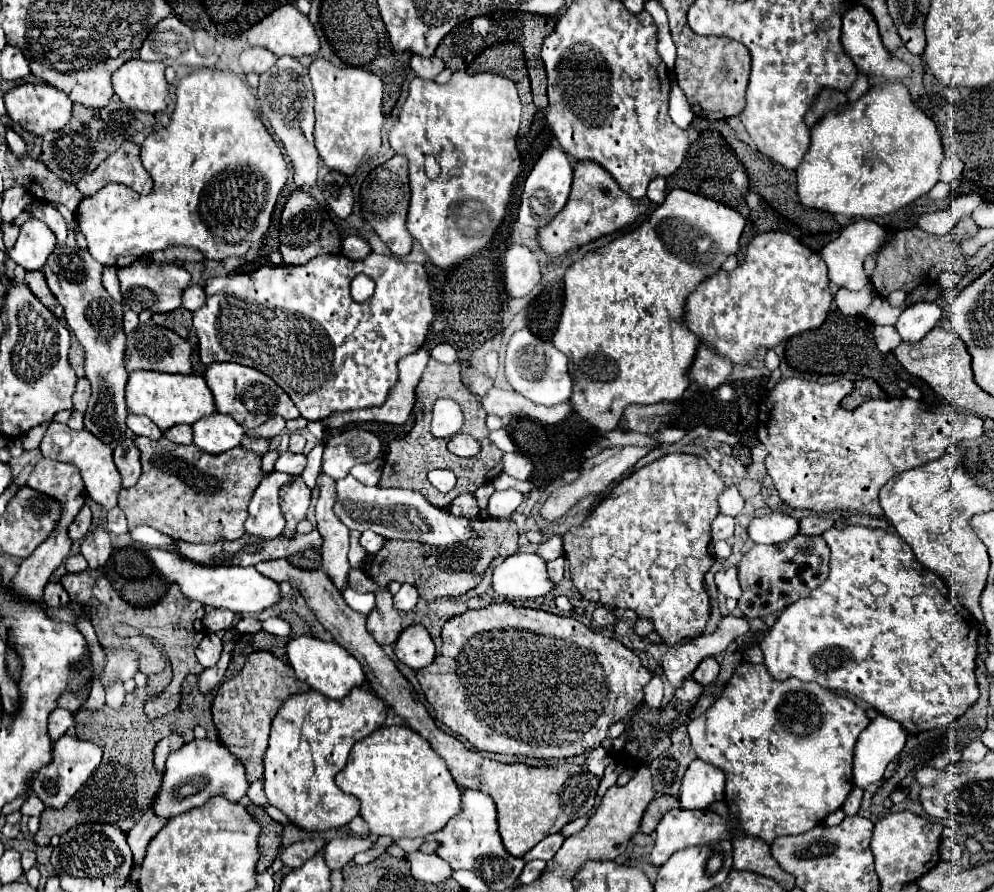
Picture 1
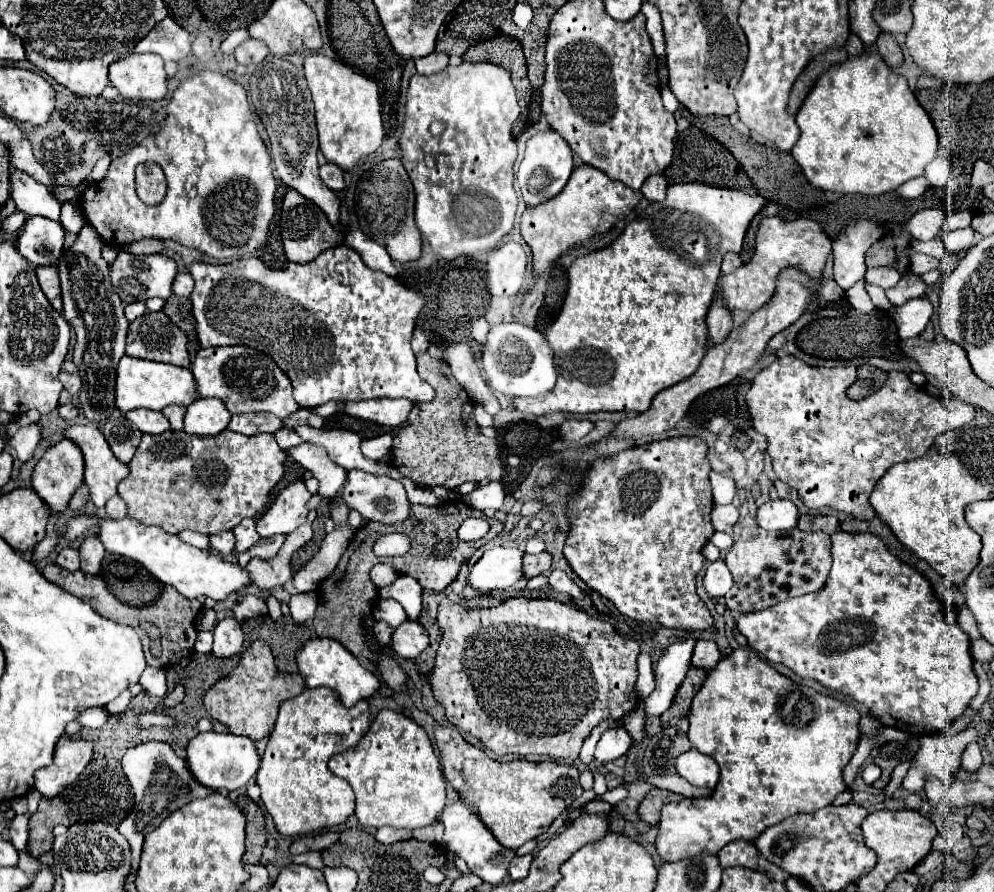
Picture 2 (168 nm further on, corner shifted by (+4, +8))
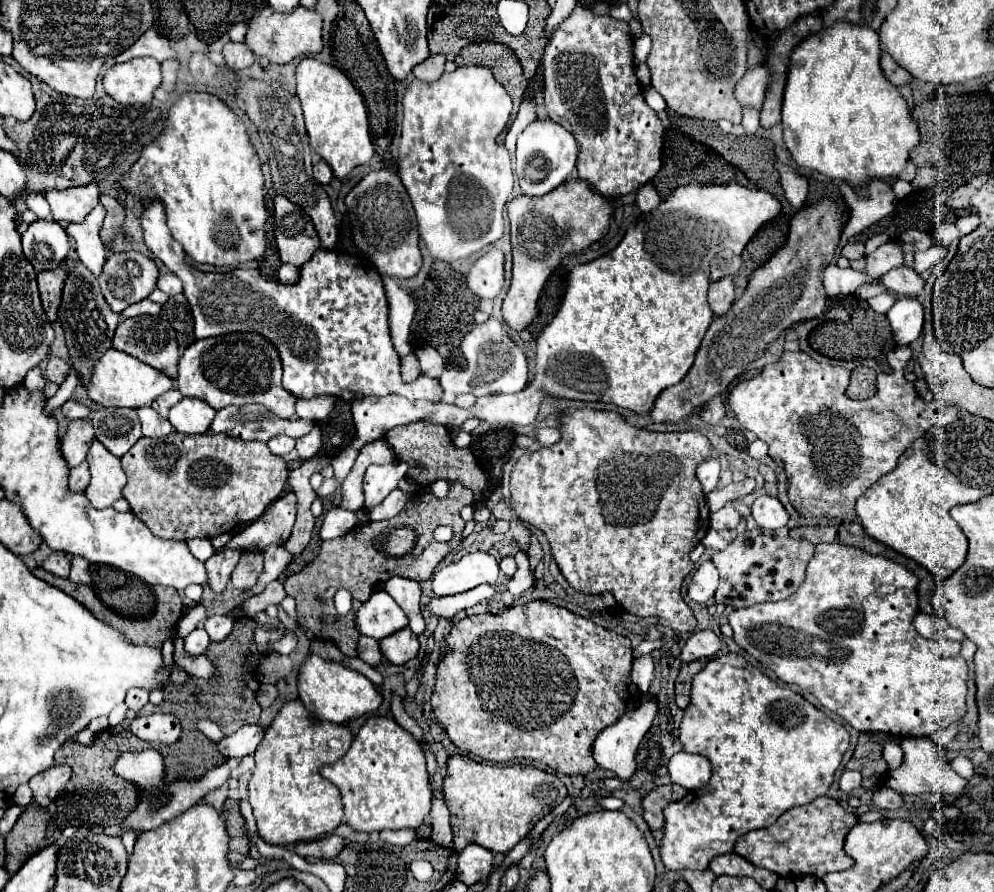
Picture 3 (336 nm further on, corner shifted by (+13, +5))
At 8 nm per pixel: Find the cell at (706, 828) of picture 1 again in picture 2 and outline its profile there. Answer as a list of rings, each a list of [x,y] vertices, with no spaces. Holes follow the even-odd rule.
[[[749,648],[733,650],[707,674],[701,690],[693,698],[687,718],[687,736],[693,748],[719,764],[721,778],[707,798],[683,798],[681,802],[663,806],[655,846],[667,862],[687,860],[703,852],[717,854],[725,844],[735,840],[751,842],[765,828],[789,816],[815,812],[833,804],[837,794],[847,788],[843,782],[843,768],[849,764],[859,744],[859,712],[851,704],[819,694],[809,686],[795,684]]]

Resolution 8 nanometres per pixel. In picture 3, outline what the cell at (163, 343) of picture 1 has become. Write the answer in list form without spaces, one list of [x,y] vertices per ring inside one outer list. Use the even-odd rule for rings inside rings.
[[[140,315],[140,317],[120,321],[116,335],[114,335],[114,349],[140,359],[142,363],[166,373],[172,379],[178,377],[180,350],[178,343],[176,343],[176,331],[160,315]]]

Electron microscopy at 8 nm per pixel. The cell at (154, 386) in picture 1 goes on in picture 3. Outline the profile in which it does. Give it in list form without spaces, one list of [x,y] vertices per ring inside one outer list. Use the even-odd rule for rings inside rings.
[[[108,349],[106,355],[94,367],[94,377],[86,385],[86,391],[88,391],[88,397],[102,407],[132,407],[132,409],[138,409],[138,407],[152,405],[152,401],[156,397],[160,397],[162,393],[166,393],[174,387],[176,387],[176,381],[170,379],[168,375],[162,375],[154,367],[150,367],[150,365],[146,365],[146,363],[134,359],[134,357],[128,357],[122,351]]]

